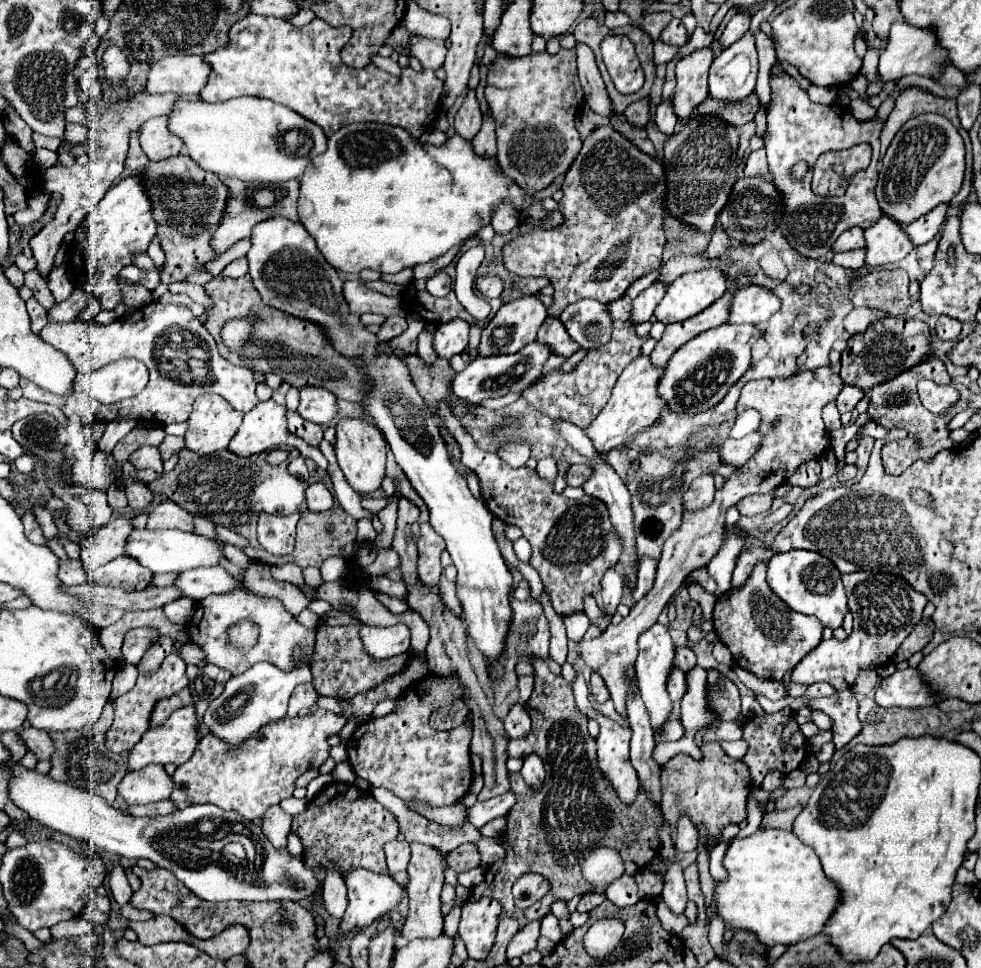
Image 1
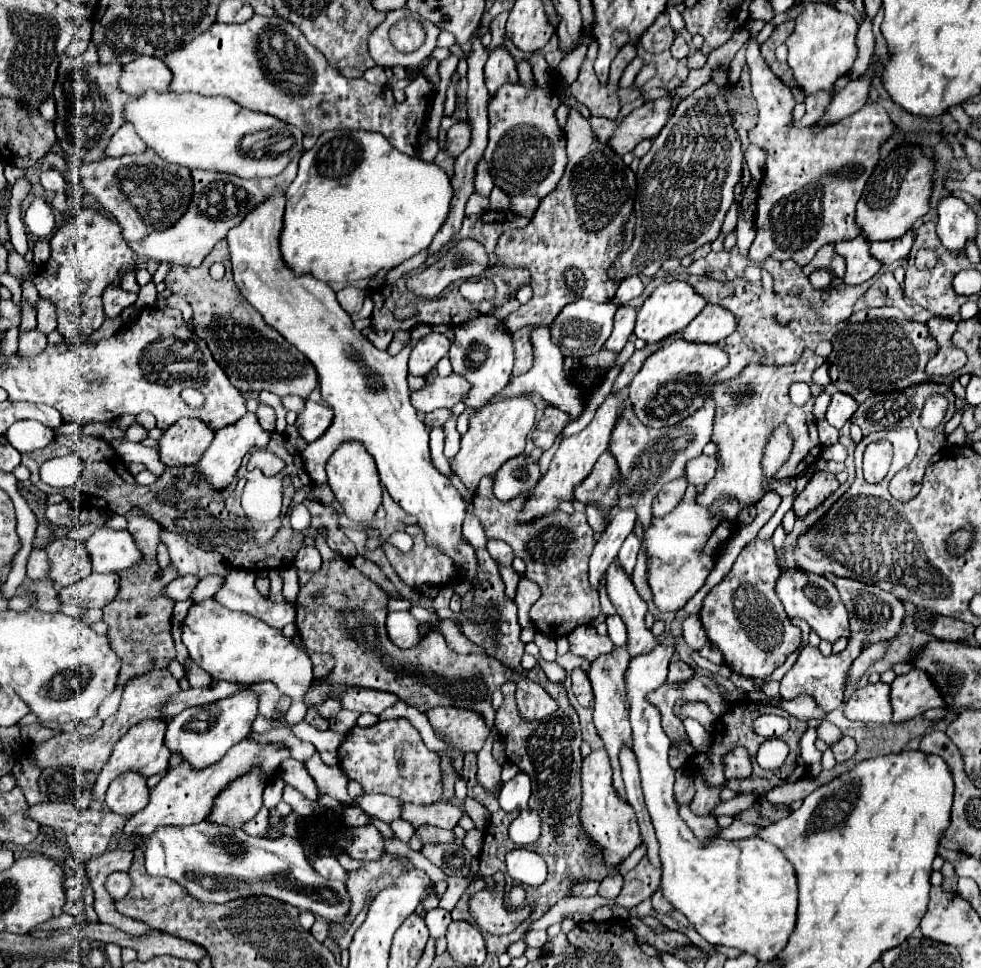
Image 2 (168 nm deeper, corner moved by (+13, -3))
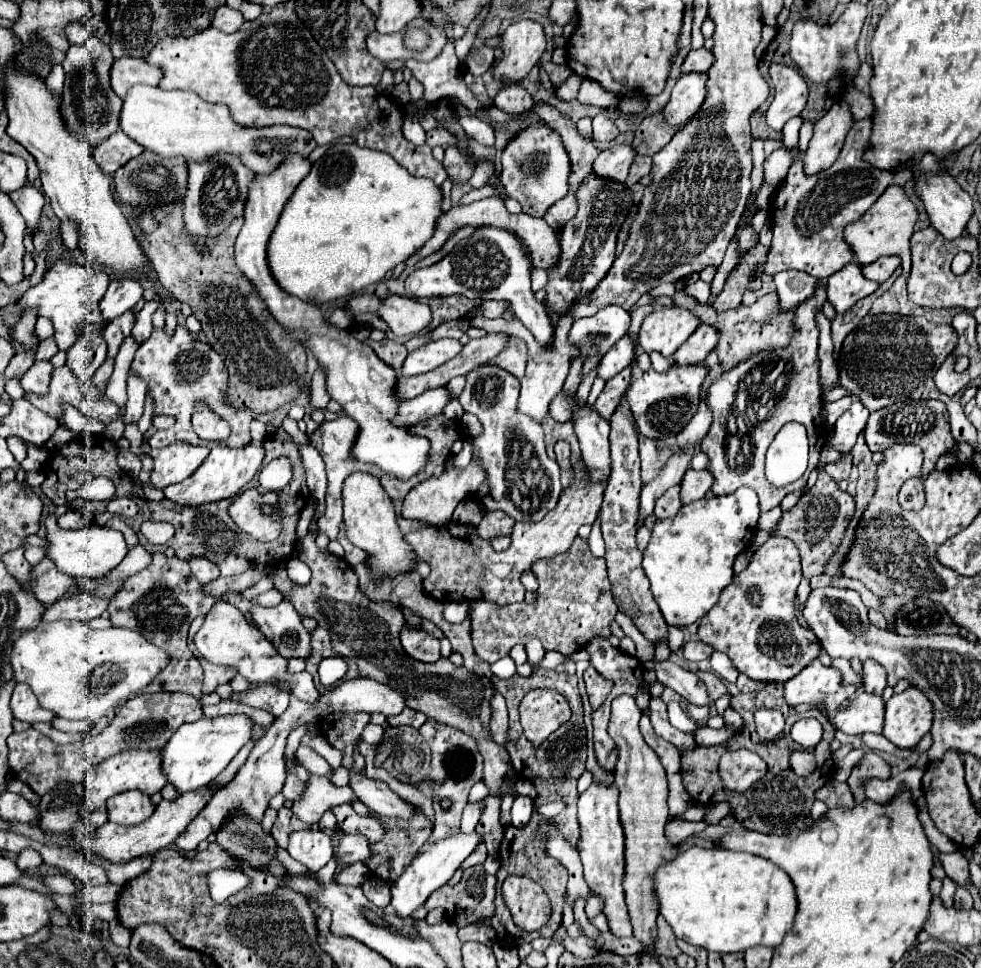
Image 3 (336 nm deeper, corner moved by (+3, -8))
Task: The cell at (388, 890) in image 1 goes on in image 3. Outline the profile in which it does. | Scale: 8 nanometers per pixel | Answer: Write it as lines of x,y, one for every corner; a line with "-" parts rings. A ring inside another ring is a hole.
305,829
291,833
287,851
295,861
303,863
309,871
321,869
333,855
329,837
319,829

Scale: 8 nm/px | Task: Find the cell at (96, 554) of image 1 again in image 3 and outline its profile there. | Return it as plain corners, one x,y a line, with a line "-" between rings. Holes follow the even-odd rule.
45,557
37,567
33,567
33,581
31,581
31,593
43,603
51,605
53,601
61,599
65,593
69,593
75,587
77,579
71,575
63,575
57,571
57,565

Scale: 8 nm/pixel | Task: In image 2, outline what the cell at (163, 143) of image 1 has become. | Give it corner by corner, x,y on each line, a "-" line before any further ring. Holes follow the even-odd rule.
123,124
109,140
107,148
105,148
105,156
107,158
117,158
117,156
125,156
125,154
141,154
147,146
143,146
143,140
135,134
135,130
131,130
131,126

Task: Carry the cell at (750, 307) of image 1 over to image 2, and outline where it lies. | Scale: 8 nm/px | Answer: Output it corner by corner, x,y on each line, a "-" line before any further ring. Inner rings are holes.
707,304
703,312
699,312
699,318
683,330
683,340
687,342
697,342
697,344
719,344
727,334
735,330
735,318
729,310
723,310
721,306

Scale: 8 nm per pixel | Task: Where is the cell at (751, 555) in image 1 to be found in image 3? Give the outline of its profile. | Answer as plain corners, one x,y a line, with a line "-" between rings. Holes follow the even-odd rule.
855,399
851,409
845,411
835,425
835,435
831,437
827,449
837,449
837,451
851,451
855,445
857,435
863,431
865,423
867,423
869,411
865,411
865,407
861,407
861,401

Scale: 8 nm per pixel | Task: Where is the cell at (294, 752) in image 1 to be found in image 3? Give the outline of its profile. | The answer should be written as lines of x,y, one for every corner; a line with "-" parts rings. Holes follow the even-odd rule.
205,785
197,791
191,791
187,795
179,795
177,799
173,801
167,801
163,799
155,813
145,819
143,823
137,823
137,825
117,825
117,823
105,823
101,825
93,839
85,845
89,851
113,861
113,863
123,863
123,861
129,861
133,857
141,857
141,855
147,855
147,853
155,853
159,849
165,849
169,845
175,843
175,839
179,835
183,835
189,827
189,821
193,821
197,817
197,811
201,811
201,807
205,807
205,803
219,791
219,785

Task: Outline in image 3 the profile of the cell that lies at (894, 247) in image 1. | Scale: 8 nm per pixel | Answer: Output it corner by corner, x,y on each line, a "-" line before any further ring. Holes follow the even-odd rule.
847,263
841,271
837,271
837,275
827,279
827,299
833,303
837,313
845,313
859,299
877,291
877,287
879,283
861,275
861,267
857,267
857,263

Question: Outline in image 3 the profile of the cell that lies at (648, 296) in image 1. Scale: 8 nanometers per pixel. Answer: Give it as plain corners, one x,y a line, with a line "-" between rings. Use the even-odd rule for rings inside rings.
625,335
623,339
619,339
615,343
615,347
601,359
601,365
599,365
599,377
601,379
611,379
615,377
619,371
623,371
625,367
629,367
633,363
633,357
635,357
635,341

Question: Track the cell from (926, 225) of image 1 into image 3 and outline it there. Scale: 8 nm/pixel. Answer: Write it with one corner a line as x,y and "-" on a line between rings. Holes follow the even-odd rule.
887,255
887,257
881,257
881,259
877,259
877,263
869,263
869,265
865,265
865,269
863,269
863,275
867,277
867,279
873,279
873,281
877,281
877,283
883,283
883,281
887,281
891,275
893,275
893,271
897,269
901,265
901,259
897,259
897,255

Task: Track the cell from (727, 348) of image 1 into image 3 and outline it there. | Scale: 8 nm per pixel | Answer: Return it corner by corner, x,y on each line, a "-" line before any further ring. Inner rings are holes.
673,363
663,373
649,369
637,381
633,381
627,389
625,399
631,405
639,433
651,439
665,439
677,435
697,413
701,401
701,385
707,375
709,367
705,367
705,363
695,363
695,365

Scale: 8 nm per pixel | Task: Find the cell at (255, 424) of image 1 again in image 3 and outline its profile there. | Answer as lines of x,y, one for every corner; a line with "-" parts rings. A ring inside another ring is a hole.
249,443
249,447
241,447
241,449
229,449
225,445
217,445
215,449
211,449
209,457
203,461
203,465
193,475
181,483
175,483
171,487
173,491
165,491
165,497
181,505
201,505
209,501
231,499
243,489
243,485
247,485
253,479
255,471
261,467
263,457
265,457
263,445

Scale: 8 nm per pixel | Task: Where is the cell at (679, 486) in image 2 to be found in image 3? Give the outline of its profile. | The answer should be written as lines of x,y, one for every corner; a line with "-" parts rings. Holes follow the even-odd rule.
677,485
677,487
671,487
669,491
665,491
661,497
659,497
659,501
655,503
655,515
659,517
659,519
665,519
665,517
673,517
673,515
677,515
677,511
681,509
681,497
679,497
679,489
681,489
681,485

